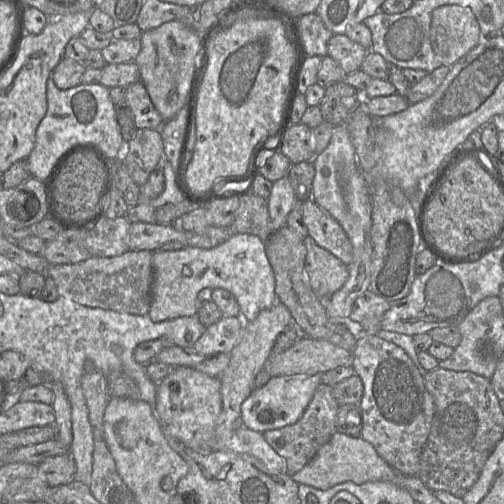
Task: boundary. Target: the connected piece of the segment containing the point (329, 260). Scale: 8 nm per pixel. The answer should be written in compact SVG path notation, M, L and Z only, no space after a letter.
M309 235L304 237L306 247L305 273L313 293L322 300L338 291L349 277L348 266L328 250L320 247Z

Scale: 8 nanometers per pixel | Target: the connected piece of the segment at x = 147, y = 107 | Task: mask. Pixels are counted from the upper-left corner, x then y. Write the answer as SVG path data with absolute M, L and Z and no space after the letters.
M141 81L126 87L125 101L130 106L138 129L160 129L164 120L154 107L150 96Z

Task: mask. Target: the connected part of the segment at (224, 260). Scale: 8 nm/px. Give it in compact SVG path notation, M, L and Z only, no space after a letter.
M235 234L211 249L184 247L176 251L153 251L152 267L151 304L147 315L154 323L197 314L196 298L204 288L223 288L232 293L244 322L254 320L261 311L271 308L277 302L275 276L266 254L266 245L257 235Z

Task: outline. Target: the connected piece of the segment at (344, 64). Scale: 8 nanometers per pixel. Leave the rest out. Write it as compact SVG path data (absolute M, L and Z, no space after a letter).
M333 34L328 42L327 55L340 65L345 75L361 69L367 52L368 49L345 34Z

